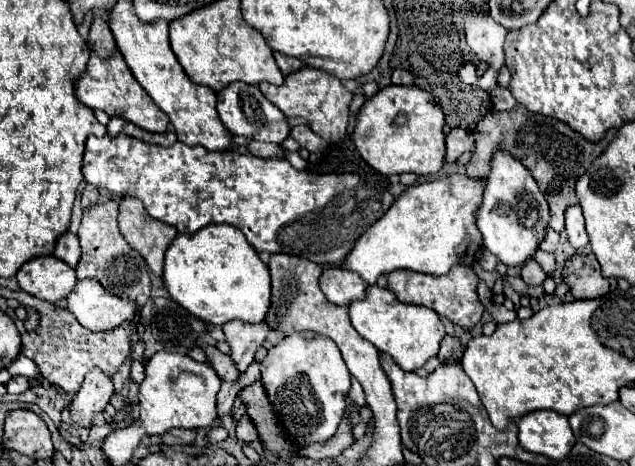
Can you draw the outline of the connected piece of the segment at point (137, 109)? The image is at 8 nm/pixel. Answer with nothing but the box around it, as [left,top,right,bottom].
[76,16,170,132]

